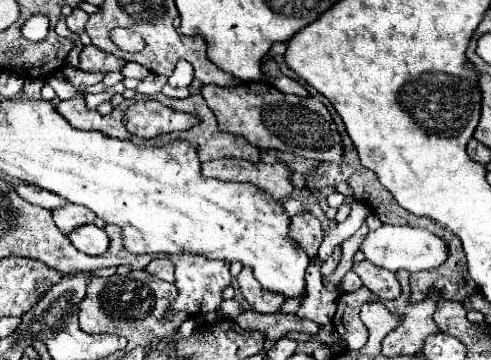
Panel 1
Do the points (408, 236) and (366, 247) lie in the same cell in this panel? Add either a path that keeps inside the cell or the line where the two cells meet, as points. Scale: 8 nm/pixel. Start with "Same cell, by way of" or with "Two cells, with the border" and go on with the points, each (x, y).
Same cell, by way of (387, 238)

